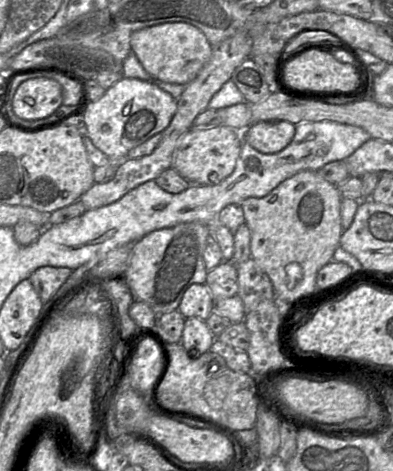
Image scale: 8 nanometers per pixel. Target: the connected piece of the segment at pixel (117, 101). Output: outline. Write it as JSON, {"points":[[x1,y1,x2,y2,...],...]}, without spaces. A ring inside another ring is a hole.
{"points":[[123,76,100,99,87,101,83,114,84,134,111,162,119,162,127,158,132,148,166,129,176,113,177,105,178,101,156,84]]}

